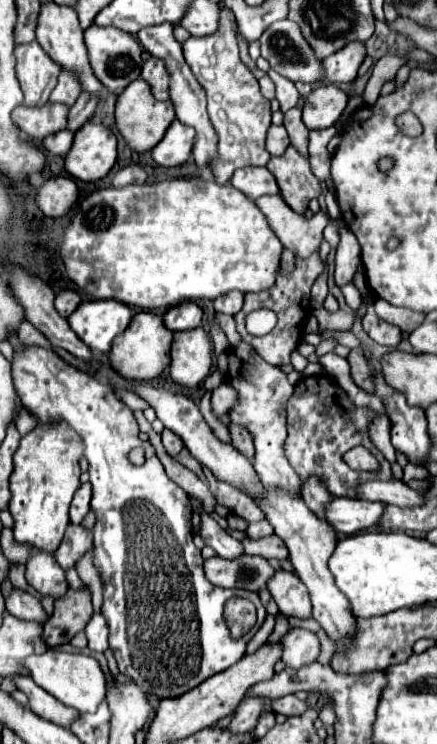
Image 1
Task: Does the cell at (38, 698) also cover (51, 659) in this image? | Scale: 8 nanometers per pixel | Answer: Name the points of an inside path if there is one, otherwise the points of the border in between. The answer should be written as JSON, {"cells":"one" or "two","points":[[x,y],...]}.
{"cells":"two","points":[[29,674],[31,674],[33,681],[39,687],[45,688],[45,691],[48,691],[55,699],[64,703],[67,707],[76,709],[80,714]]}

